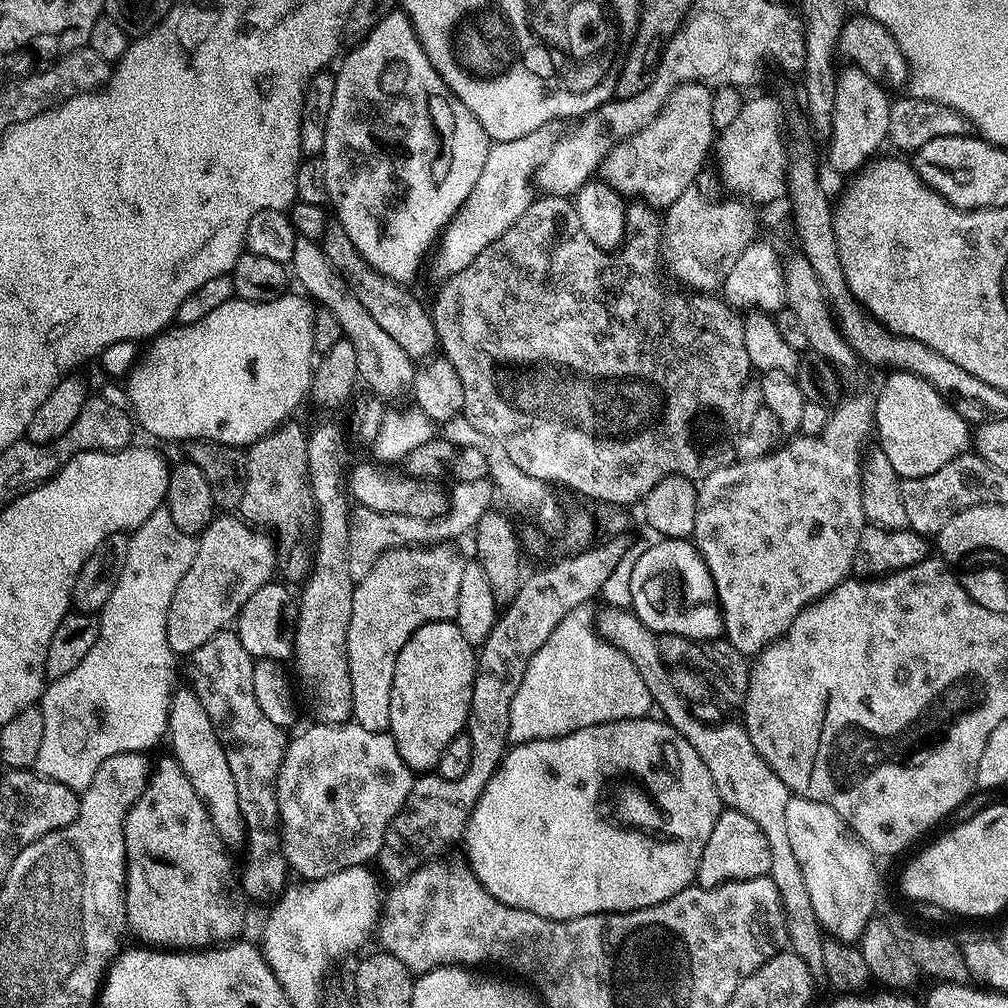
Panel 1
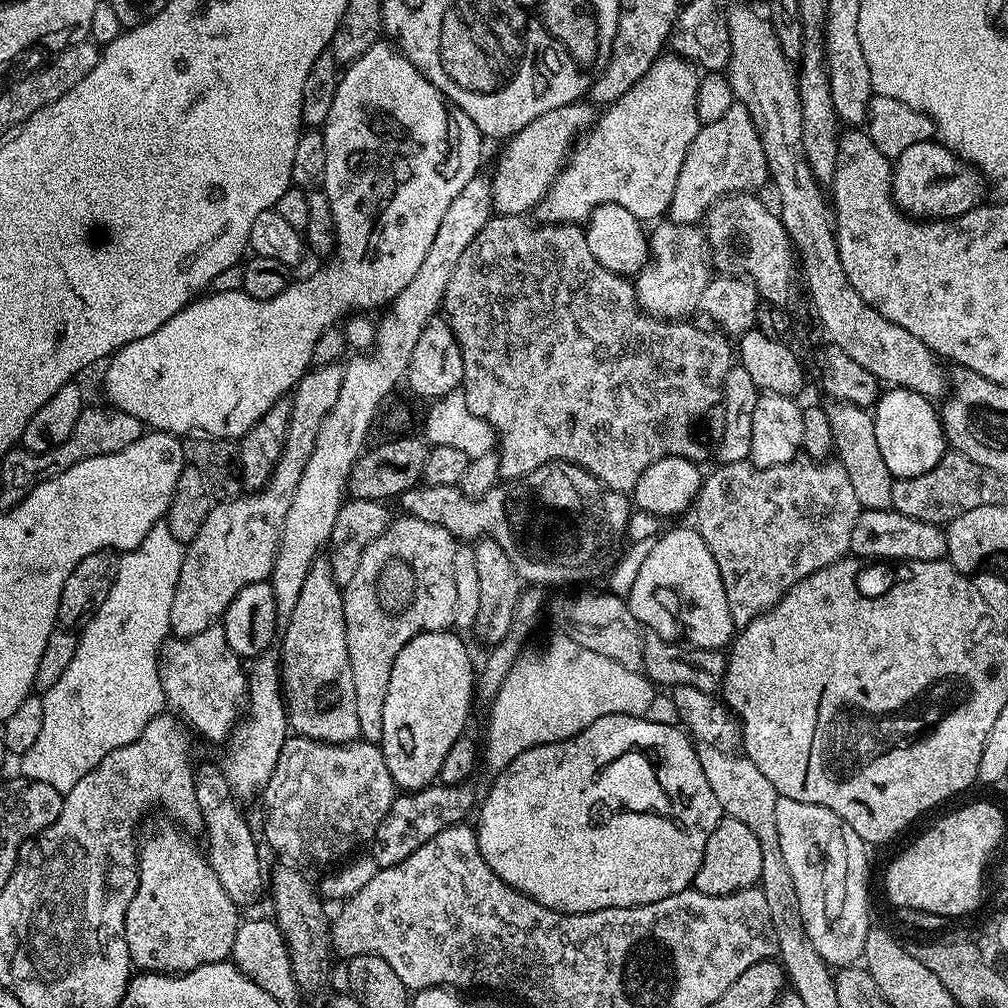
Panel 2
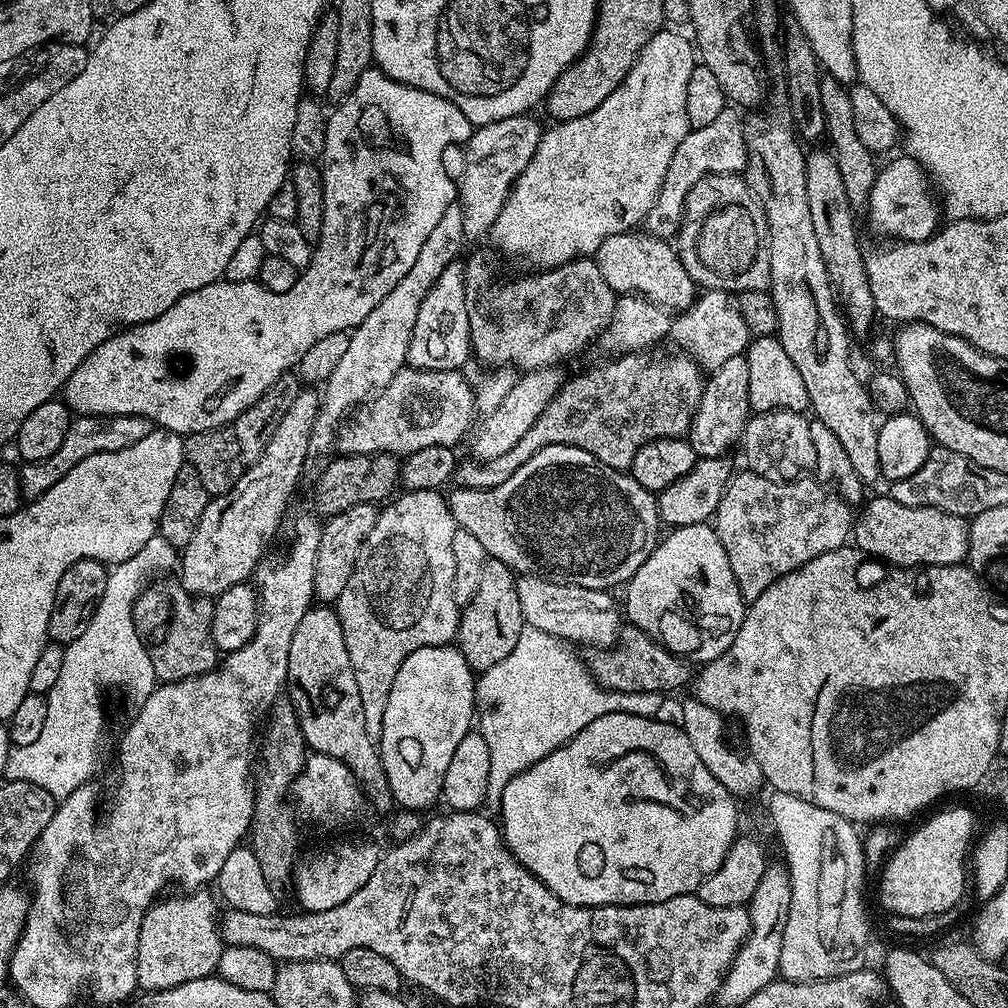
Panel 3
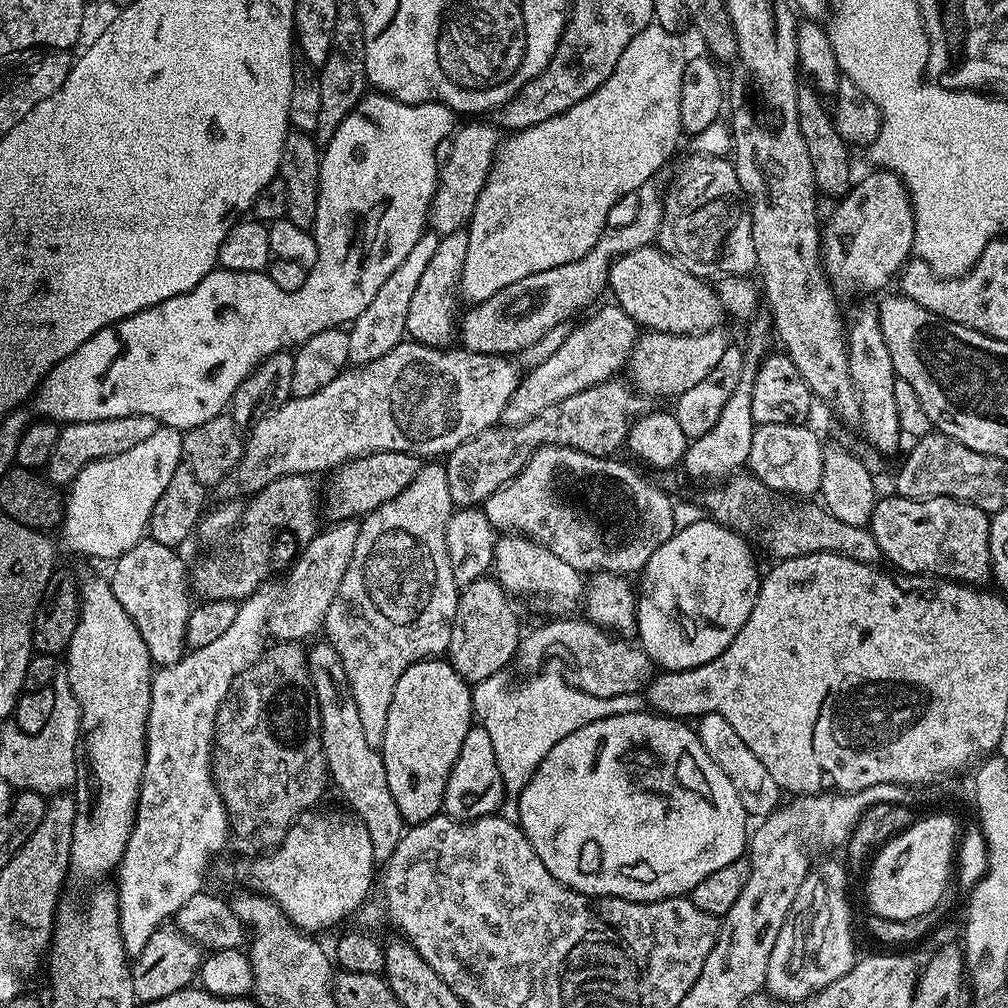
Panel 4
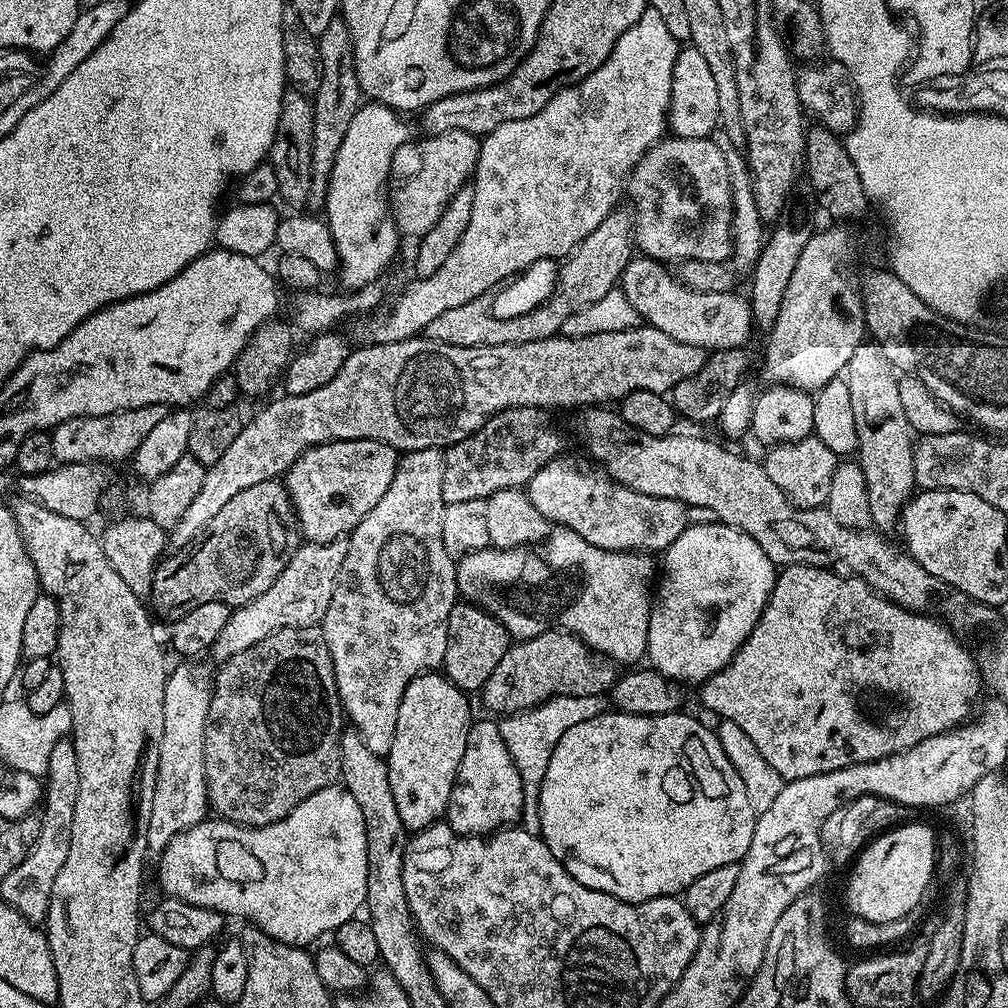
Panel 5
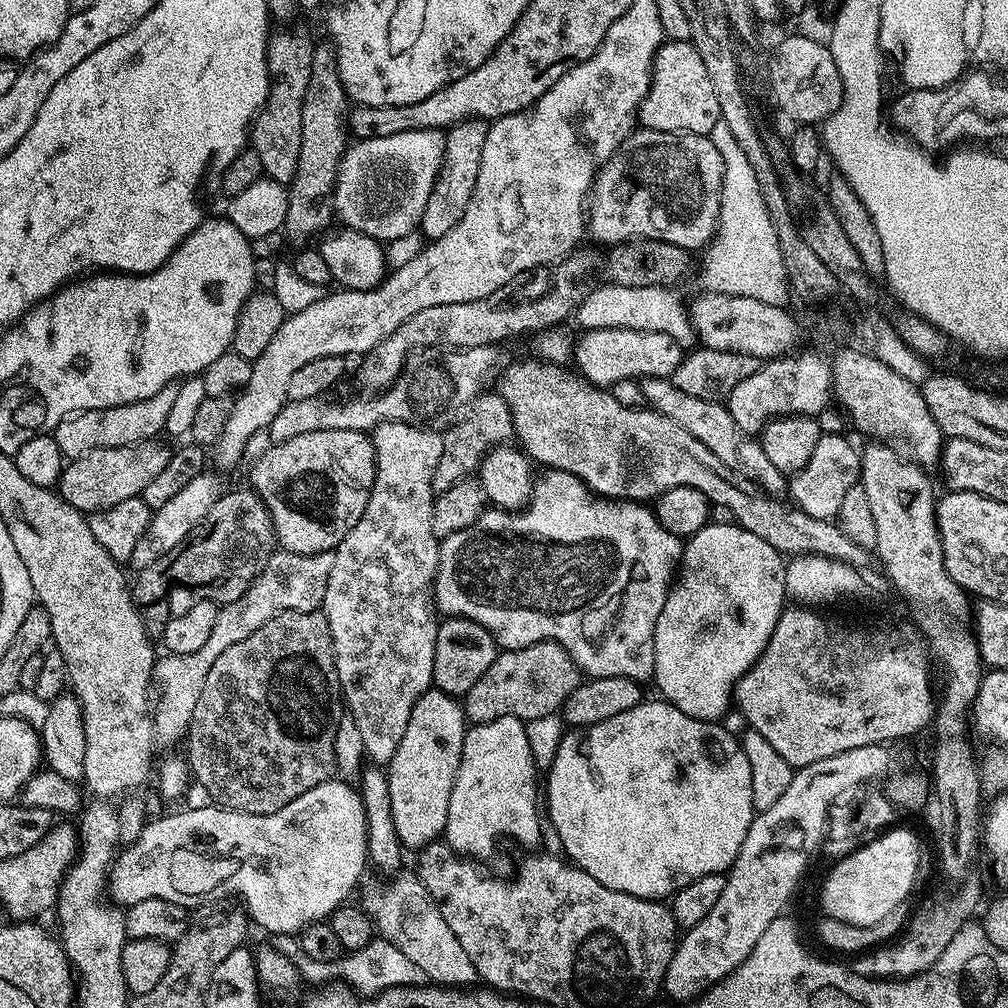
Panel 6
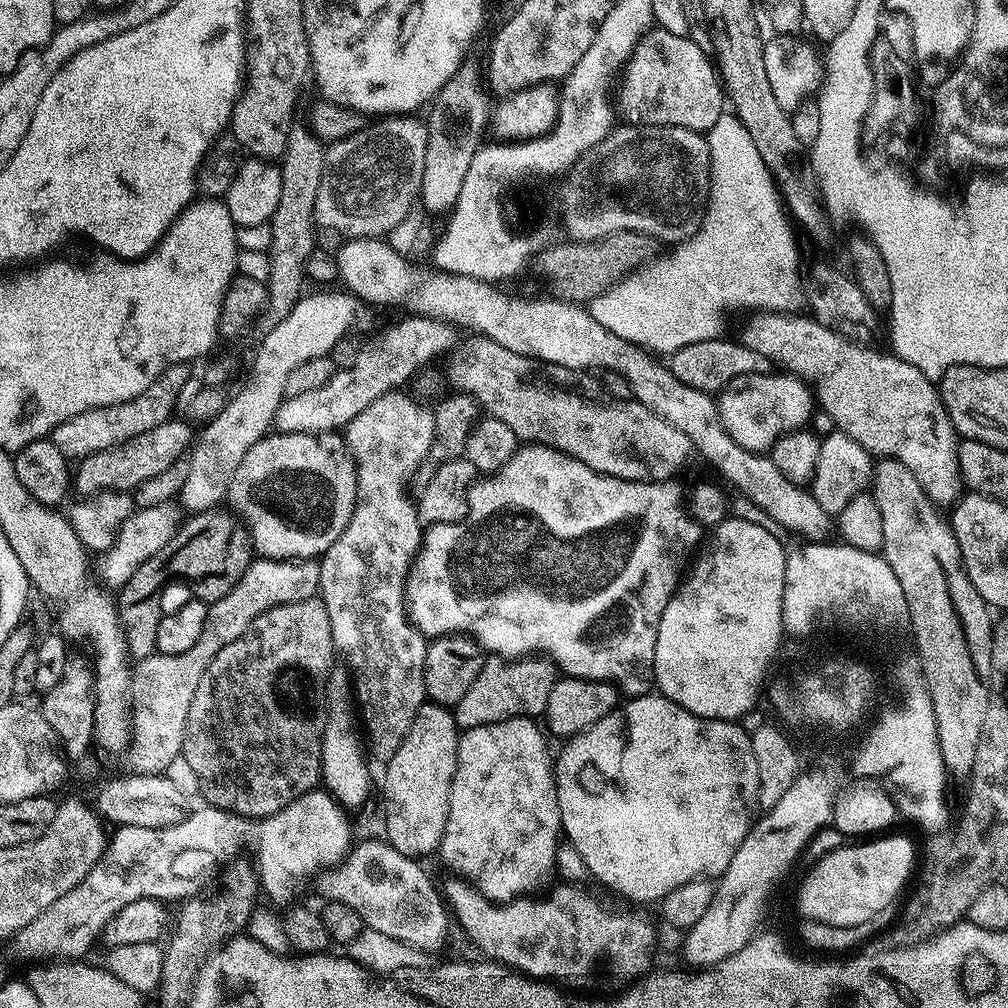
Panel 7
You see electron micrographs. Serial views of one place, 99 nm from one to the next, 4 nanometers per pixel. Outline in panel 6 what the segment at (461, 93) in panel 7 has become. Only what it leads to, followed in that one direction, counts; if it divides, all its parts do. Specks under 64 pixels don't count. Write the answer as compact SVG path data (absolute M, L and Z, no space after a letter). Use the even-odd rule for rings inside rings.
M475 118L464 119L460 124L453 124L447 129L444 161L434 182L434 190L430 198L426 198L426 210L420 219L419 231L429 241L442 238L446 230L454 230L462 214L466 214L466 206L470 206L470 198L474 194L474 182L478 182L478 166L482 166L482 150L486 146L487 133L488 124Z

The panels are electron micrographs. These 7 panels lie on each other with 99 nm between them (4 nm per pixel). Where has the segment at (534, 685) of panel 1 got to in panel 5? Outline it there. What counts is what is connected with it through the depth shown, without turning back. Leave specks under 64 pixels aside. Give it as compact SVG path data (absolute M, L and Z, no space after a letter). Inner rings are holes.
M555 696L546 703L528 708L524 712L513 712L499 721L500 733L506 742L506 750L510 750L510 758L514 766L518 766L518 774L524 787L524 803L532 806L540 799L542 779L546 778L546 766L550 766L550 754L554 754L554 746L570 726L578 726L578 722L586 722L605 711L600 696Z

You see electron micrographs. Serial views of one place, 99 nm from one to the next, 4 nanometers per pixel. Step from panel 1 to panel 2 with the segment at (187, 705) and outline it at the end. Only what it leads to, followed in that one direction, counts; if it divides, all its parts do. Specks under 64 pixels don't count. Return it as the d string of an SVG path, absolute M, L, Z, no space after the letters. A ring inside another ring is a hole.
M204 764L195 769L196 777L196 797L198 798L198 808L204 819L203 831L208 831L208 848L206 844L206 855L214 874L218 874L218 882L226 889L226 894L230 894L232 901L238 906L252 904L260 895L266 892L266 872L260 869L260 848L256 845L256 836L252 833L252 828L248 825L248 820L244 817L244 812L239 808L237 797L233 796L232 789L228 787L228 780L224 777L223 771L212 764Z

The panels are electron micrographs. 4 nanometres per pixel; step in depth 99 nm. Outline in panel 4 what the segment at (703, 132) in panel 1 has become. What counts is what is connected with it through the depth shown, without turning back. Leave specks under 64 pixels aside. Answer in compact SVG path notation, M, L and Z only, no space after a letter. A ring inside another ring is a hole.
M650 23L646 30L634 34L614 66L614 74L582 102L538 126L523 128L509 135L496 153L496 163L471 220L466 225L470 246L466 266L460 279L459 295L468 302L479 302L498 294L506 286L527 276L574 262L598 242L609 223L612 207L623 196L635 193L667 162L682 137L682 74L686 63L684 44L677 33L662 30Z

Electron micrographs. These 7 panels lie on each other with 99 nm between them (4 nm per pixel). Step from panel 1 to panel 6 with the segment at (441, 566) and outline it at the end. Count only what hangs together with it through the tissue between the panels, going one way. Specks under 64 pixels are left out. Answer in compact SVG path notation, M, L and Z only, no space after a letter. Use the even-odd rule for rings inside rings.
M385 420L376 425L370 436L373 450L376 452L376 477L372 493L366 502L366 510L362 514L362 518L358 518L358 526L354 526L354 530L350 530L346 534L346 538L342 538L340 545L332 552L334 566L330 566L330 582L326 586L326 598L322 605L324 617L330 626L332 653L336 659L336 673L347 715L354 722L358 734L362 734L365 757L376 766L386 766L392 761L394 750L398 750L398 742L402 742L402 734L406 734L406 726L410 722L410 710L414 710L414 702L418 702L420 695L433 687L432 671L434 670L434 646L436 645L438 620L434 615L433 605L430 603L430 595L434 590L436 566L440 557L440 540L432 533L430 526L434 499L432 475L438 466L438 458L442 458L442 450L446 440L441 433L439 436L438 433L432 431L436 430L403 420Z

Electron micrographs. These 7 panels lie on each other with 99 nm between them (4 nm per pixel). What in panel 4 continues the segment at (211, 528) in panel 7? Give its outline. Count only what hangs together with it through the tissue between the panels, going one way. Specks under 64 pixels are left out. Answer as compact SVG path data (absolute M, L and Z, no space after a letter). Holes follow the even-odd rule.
M311 475L279 476L255 493L253 500L247 501L239 525L221 543L225 544L202 557L200 565L191 569L190 584L195 595L204 600L239 602L261 591L263 584L260 583L272 572L272 543L283 528L289 528L301 545L309 544L322 528L318 488L312 485L312 480Z

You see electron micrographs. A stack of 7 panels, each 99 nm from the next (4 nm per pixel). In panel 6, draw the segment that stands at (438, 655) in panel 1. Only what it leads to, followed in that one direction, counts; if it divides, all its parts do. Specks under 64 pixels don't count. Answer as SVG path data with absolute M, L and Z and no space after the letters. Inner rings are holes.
M433 686L420 695L418 702L414 702L414 710L410 710L410 722L406 726L406 734L402 734L402 742L398 742L398 750L394 750L394 758L386 765L390 786L390 810L394 814L394 830L398 830L398 838L405 849L422 850L428 844L435 844L443 837L446 814L450 810L450 790L454 790L454 778L458 774L458 766L462 758L465 731L464 709L457 697L439 692Z

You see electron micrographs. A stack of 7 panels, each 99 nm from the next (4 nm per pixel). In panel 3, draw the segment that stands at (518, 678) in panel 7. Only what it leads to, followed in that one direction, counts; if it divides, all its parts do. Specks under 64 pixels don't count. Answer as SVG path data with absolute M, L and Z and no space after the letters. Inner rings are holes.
M624 626L620 629L619 637L611 648L587 649L586 663L588 672L604 688L615 692L659 692L669 694L675 688L691 681L694 676L689 661L675 656L666 650L660 641L648 636L642 629L635 626Z

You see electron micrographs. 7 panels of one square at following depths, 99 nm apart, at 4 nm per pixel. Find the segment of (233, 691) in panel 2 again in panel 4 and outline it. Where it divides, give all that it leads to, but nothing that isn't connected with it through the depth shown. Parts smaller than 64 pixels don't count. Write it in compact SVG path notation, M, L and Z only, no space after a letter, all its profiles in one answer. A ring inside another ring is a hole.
M145 538L111 565L110 583L114 598L122 602L122 608L138 626L156 666L174 664L184 657L186 651L186 624L192 614L194 600L190 595L190 572L187 567L184 569L180 554L177 549L162 546L162 542Z

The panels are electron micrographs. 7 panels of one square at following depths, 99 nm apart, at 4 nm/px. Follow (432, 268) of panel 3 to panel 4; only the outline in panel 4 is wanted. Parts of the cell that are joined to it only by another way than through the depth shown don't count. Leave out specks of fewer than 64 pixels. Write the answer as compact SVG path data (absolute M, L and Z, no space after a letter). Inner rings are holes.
M425 231L424 235L414 242L410 249L410 254L402 258L402 266L382 282L378 294L374 294L374 302L362 310L362 314L357 320L352 321L347 329L350 338L350 361L353 365L363 366L382 358L382 354L390 354L394 346L398 346L406 336L406 314L410 314L410 298L414 298L414 290L418 286L422 274L426 271L426 266L430 263L430 258L434 255L434 250L438 250L440 236L435 231Z

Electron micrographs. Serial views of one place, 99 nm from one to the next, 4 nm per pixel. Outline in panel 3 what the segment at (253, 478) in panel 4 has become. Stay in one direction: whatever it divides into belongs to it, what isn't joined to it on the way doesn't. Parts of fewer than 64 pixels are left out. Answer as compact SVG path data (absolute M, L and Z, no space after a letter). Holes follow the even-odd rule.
M405 366L398 370L398 374L394 374L392 381L381 390L379 396L369 400L367 404L360 405L348 417L346 423L339 429L334 448L337 453L346 456L376 456L379 452L390 452L401 458L407 457L410 452L426 450L426 446L451 448L459 445L458 442L464 435L465 437L469 435L473 427L472 415L475 412L478 412L478 404L474 399L474 389L468 385L463 371L435 372Z

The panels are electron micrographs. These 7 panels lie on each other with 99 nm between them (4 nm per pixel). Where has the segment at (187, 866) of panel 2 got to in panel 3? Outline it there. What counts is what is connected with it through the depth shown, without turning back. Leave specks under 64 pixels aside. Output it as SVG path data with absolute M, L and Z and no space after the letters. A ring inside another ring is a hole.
M208 890L176 895L180 896L165 895L151 904L138 930L136 982L144 992L170 990L213 975L226 947L220 936L217 897Z

